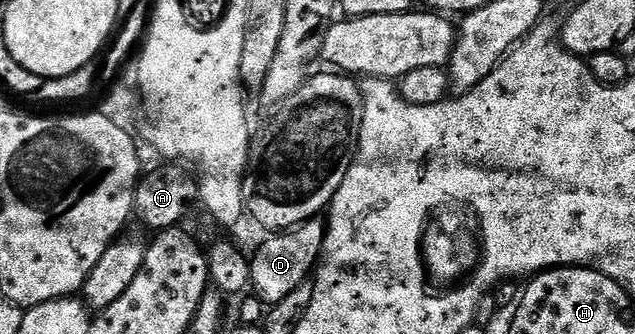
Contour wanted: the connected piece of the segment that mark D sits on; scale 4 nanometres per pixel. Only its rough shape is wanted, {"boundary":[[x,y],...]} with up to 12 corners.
{"boundary":[[323,220],[273,232],[251,254],[251,292],[271,307],[309,280]]}

